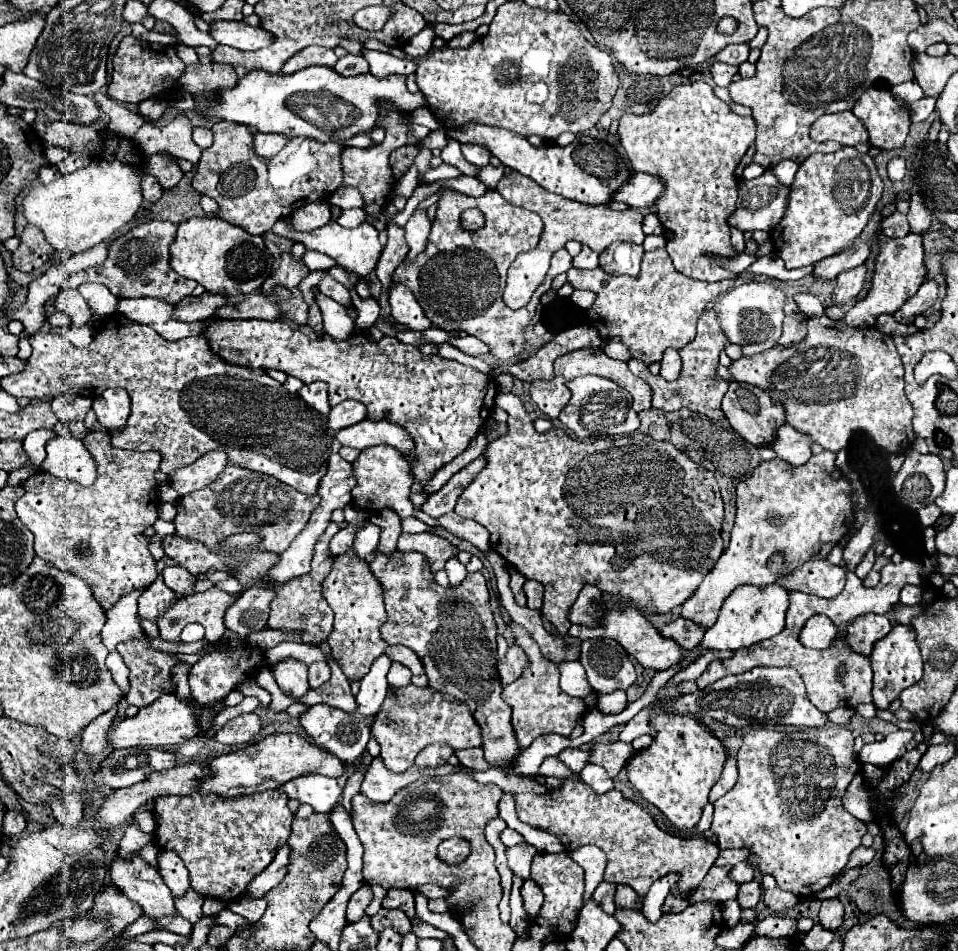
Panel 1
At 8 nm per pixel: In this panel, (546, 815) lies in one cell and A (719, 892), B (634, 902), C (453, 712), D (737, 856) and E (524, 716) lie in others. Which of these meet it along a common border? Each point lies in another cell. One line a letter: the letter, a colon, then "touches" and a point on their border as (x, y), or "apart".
A: touches (703, 877)
B: touches (632, 889)
C: apart
D: touches (717, 857)
E: apart

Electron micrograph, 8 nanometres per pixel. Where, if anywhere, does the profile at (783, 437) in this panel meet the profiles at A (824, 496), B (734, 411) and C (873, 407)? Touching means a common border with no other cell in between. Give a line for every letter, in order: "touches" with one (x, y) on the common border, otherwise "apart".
A: touches (792, 464)
B: touches (775, 432)
C: touches (800, 431)

